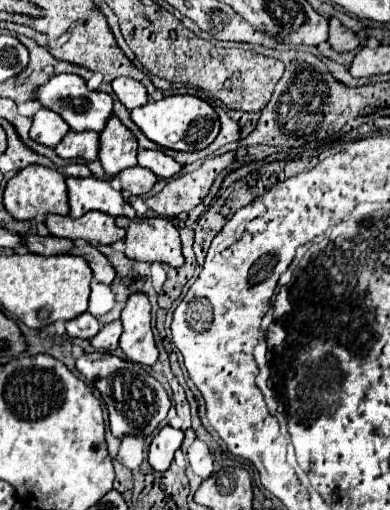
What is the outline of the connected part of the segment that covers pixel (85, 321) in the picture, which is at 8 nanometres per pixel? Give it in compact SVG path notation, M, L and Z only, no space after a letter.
M82 313L82 315L66 321L66 331L68 331L70 337L92 339L100 331L100 323L98 323L98 319L94 315Z

